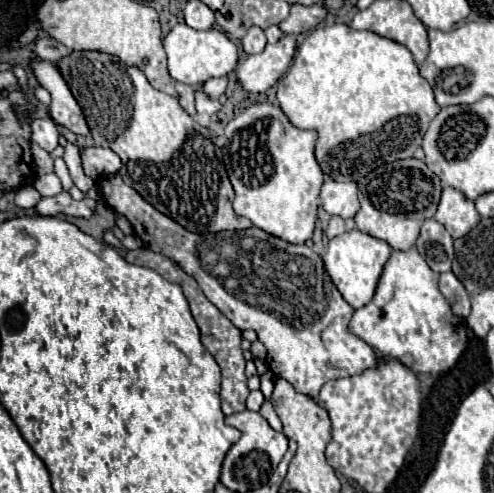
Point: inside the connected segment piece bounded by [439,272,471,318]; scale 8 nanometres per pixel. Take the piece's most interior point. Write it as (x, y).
(453, 290)

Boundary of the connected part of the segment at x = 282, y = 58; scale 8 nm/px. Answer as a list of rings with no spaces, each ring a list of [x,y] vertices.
[[[287,34],[277,44],[267,44],[263,52],[247,56],[237,66],[237,80],[247,92],[267,92],[289,68],[295,56],[297,40]]]

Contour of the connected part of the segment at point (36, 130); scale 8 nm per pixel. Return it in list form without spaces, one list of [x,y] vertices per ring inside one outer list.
[[[31,118],[31,140],[37,142],[41,148],[45,148],[47,152],[53,152],[57,148],[57,140],[59,140],[59,132],[53,124],[53,120],[49,118]]]

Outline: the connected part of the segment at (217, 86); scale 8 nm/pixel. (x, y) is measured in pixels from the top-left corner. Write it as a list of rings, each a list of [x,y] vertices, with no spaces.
[[[209,78],[209,82],[203,84],[201,92],[209,98],[219,98],[227,88],[227,78]]]

